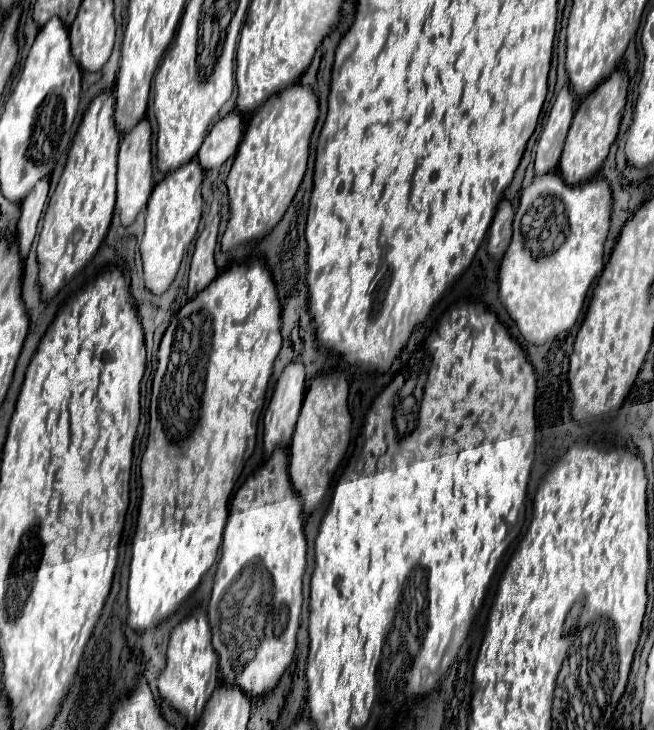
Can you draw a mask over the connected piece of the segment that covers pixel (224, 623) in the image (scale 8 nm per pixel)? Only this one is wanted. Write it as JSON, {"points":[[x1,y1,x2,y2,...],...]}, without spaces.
{"points":[[278,447,272,457,236,491,230,503,228,523,222,537,222,557,214,575,212,599,208,603,208,621,212,627,212,645,220,659,220,673,228,685,236,685,250,695,264,695,276,687,282,673,292,663,296,651,296,633,302,611,302,577,306,571,306,539,298,495,288,477,288,455]]}

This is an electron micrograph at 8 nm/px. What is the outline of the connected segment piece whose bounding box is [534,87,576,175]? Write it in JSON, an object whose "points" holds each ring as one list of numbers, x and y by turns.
{"points":[[562,87,556,95,556,101,552,105,552,111,548,115,548,123,540,135,538,147,536,147,536,175,544,175,558,169,562,145,570,127,570,121,574,117,574,103,576,97,568,87]]}

